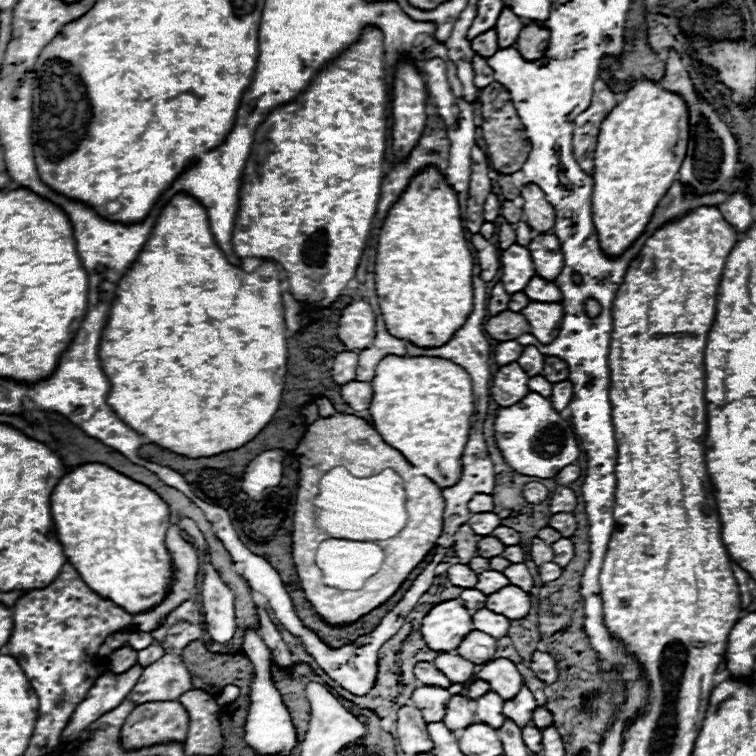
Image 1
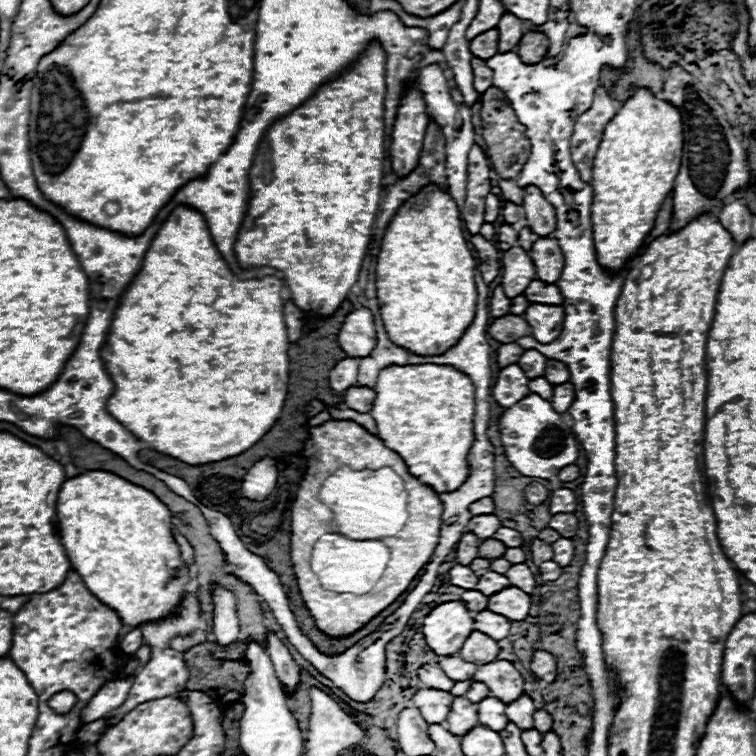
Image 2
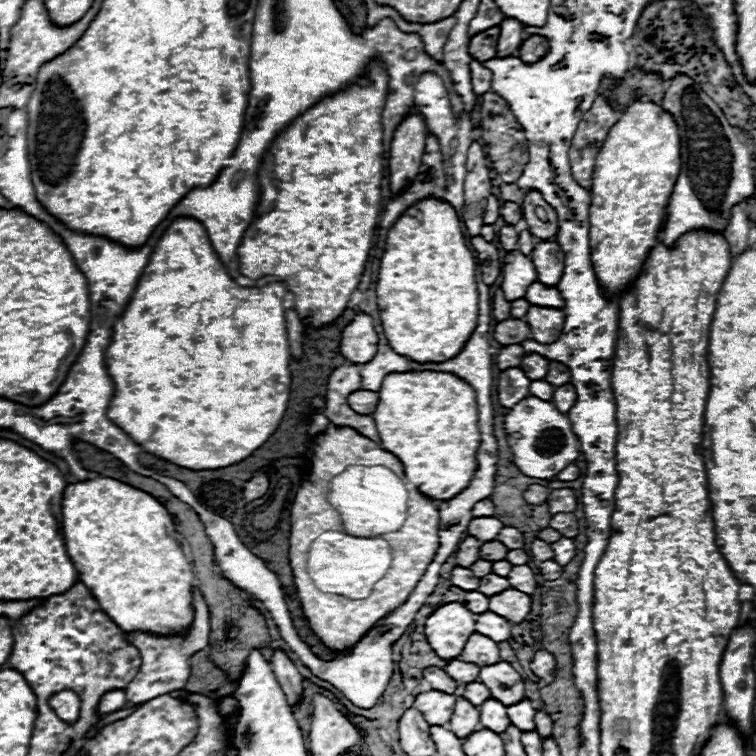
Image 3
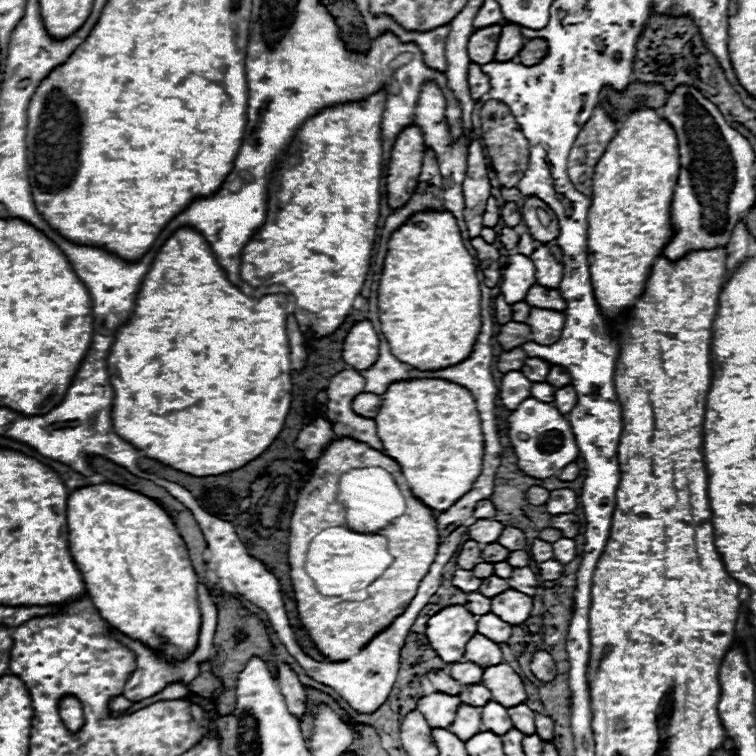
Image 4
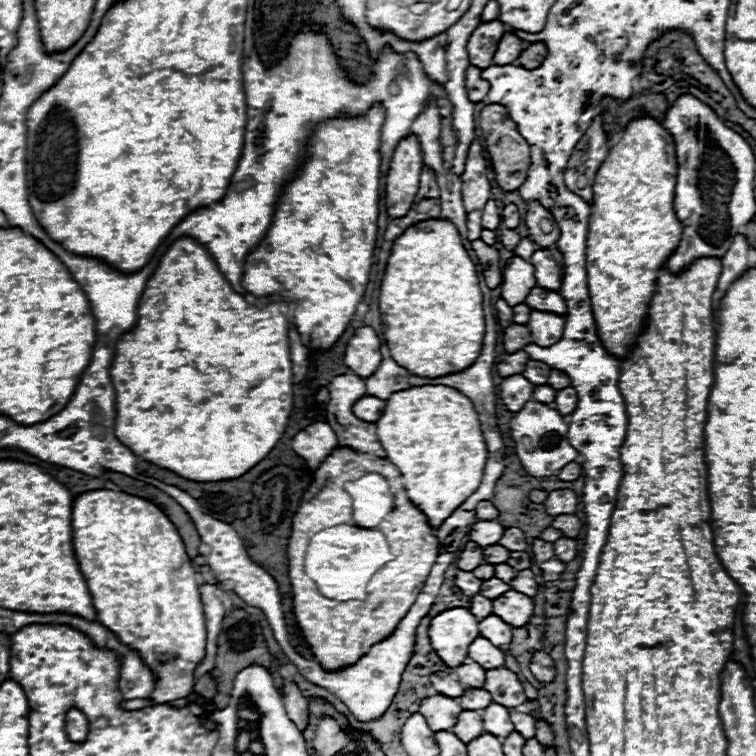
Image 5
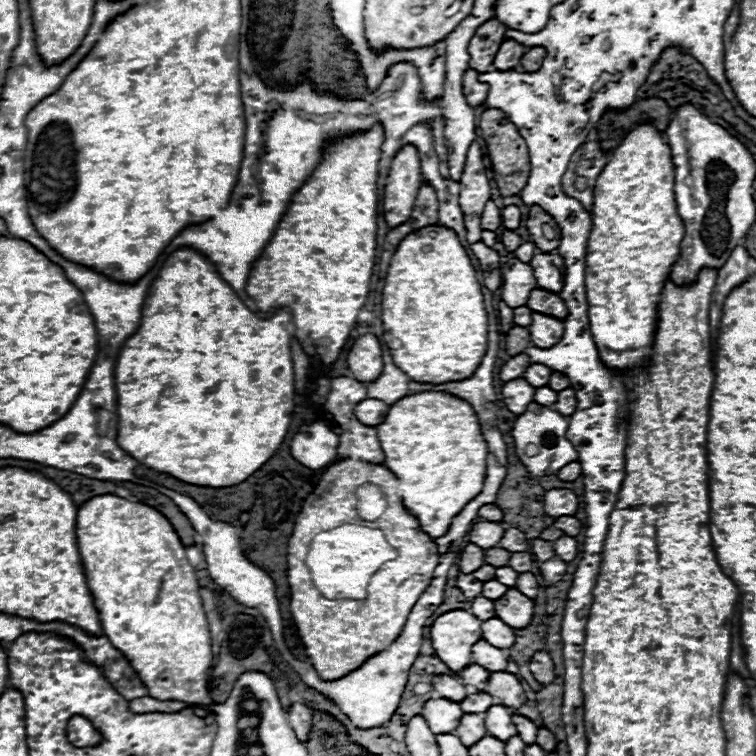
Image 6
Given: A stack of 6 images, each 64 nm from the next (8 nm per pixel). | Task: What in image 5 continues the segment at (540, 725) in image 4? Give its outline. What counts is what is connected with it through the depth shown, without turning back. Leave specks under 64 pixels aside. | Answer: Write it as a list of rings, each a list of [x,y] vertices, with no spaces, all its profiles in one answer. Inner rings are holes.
[[[544,720],[536,722],[536,740],[542,746],[552,746],[554,744],[554,734],[552,734],[552,728],[548,726],[548,722],[544,722]]]

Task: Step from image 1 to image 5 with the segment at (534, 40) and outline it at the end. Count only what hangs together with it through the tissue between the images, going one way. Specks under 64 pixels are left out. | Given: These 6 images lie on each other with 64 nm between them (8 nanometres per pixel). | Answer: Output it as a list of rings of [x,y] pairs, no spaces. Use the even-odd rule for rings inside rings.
[[[534,42],[534,44],[530,44],[524,50],[524,54],[520,54],[520,58],[516,60],[516,64],[522,66],[522,68],[526,68],[526,70],[534,70],[536,66],[542,64],[544,58],[546,58],[546,46],[540,44],[540,42]]]

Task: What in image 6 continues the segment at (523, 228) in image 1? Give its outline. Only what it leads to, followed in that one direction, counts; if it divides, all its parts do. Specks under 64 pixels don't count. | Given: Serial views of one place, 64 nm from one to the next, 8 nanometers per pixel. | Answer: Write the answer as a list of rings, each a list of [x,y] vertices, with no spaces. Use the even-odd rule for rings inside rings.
[[[526,242],[526,244],[518,246],[518,248],[514,250],[514,254],[516,254],[518,260],[522,260],[522,262],[530,262],[536,254],[540,254],[540,250],[536,250],[536,246],[534,246],[532,242]]]

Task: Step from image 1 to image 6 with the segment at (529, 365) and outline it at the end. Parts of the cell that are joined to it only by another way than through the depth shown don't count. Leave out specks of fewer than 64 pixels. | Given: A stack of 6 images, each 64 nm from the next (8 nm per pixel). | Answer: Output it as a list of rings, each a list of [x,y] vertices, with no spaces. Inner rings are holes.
[[[532,364],[532,366],[528,366],[528,370],[524,372],[524,380],[526,380],[530,386],[540,388],[540,386],[548,386],[550,374],[552,374],[552,370],[550,370],[548,366]]]

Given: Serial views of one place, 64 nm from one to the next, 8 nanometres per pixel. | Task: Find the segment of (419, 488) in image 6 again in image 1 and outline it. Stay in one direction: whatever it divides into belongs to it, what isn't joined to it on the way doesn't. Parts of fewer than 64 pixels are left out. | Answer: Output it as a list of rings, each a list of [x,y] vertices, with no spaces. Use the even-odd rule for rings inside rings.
[[[388,356],[376,366],[376,376],[370,382],[374,390],[372,404],[368,412],[372,414],[376,430],[382,434],[384,442],[396,448],[422,476],[430,478],[440,488],[454,486],[462,476],[460,458],[464,454],[470,436],[470,418],[474,412],[472,380],[464,368],[454,362],[440,358],[398,358]]]

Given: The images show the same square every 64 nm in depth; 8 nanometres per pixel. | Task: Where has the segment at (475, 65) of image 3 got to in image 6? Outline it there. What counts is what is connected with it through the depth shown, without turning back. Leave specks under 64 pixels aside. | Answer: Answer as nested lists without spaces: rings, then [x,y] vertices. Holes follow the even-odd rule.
[[[468,68],[468,74],[464,74],[464,98],[468,98],[468,104],[472,108],[480,106],[486,100],[486,94],[488,94],[488,86],[478,82],[476,70]]]

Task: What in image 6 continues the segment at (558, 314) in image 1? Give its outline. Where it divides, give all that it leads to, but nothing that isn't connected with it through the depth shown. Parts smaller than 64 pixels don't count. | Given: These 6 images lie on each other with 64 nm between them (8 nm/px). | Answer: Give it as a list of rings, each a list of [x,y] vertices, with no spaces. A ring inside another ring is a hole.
[[[532,314],[532,324],[528,326],[528,332],[534,346],[548,348],[562,338],[564,324],[558,318],[548,318],[546,314]]]

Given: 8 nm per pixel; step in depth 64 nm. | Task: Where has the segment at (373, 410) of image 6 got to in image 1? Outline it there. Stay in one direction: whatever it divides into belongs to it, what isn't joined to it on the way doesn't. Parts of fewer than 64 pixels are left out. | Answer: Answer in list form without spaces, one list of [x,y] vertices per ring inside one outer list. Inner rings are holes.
[[[348,382],[348,386],[342,386],[340,388],[340,394],[344,398],[344,402],[354,408],[356,412],[362,412],[362,410],[368,410],[370,408],[370,402],[372,402],[372,386],[370,382]]]

